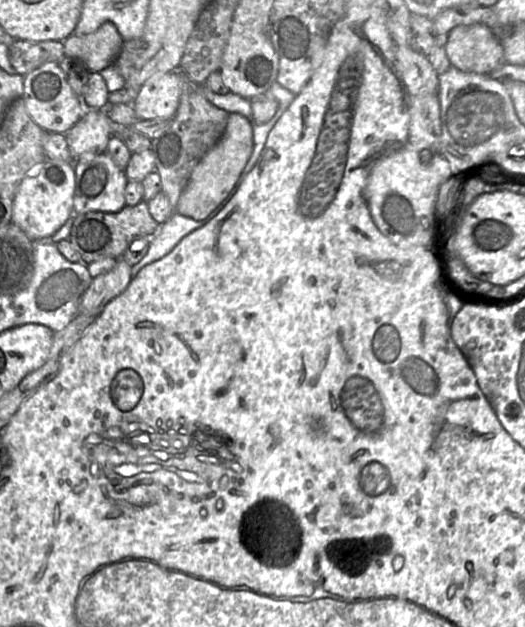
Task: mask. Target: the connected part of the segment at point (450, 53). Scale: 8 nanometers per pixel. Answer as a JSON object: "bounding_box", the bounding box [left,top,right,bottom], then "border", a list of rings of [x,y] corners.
{"bounding_box":[445,24,507,75],"border":[[[483,24],[459,25],[453,28],[448,33],[445,53],[451,66],[468,73],[489,75],[507,63],[501,42]]]}

